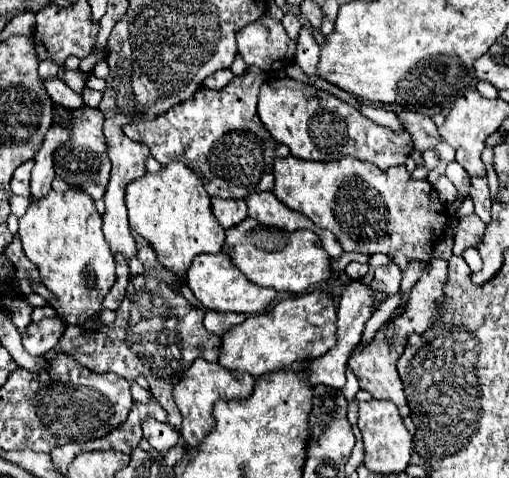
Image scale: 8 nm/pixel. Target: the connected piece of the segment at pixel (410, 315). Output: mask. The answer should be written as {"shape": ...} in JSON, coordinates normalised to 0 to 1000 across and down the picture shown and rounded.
{"shape":[[[853,542],[845,554],[845,567],[809,600],[790,659],[782,659],[778,667],[750,680],[739,692],[735,709],[727,718],[715,718],[711,734],[692,734],[688,751],[684,751],[684,768],[703,789],[707,814],[723,818],[735,835],[762,835],[762,839],[778,843],[790,872],[802,872],[806,856],[798,847],[790,797],[778,776],[778,755],[786,751],[786,738],[794,738],[794,730],[802,722],[802,701],[837,697],[868,663],[868,642],[876,630],[876,613],[872,613],[876,588],[880,588],[880,546]]]}

